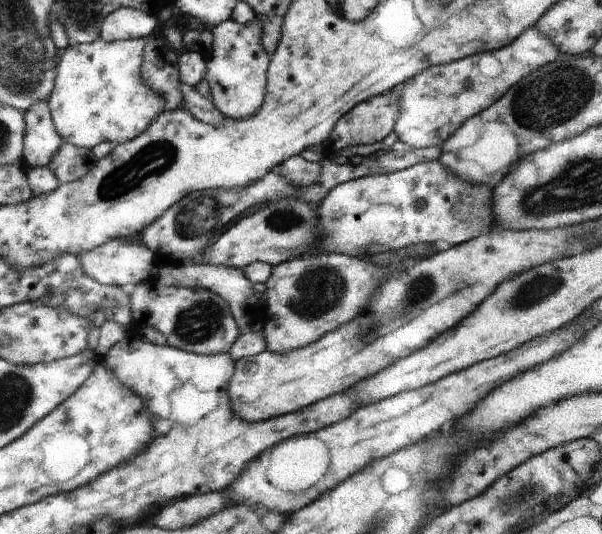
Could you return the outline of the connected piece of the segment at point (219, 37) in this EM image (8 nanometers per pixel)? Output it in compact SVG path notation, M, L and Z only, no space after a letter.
M230 18L217 24L212 31L212 55L206 62L204 78L210 87L211 101L227 118L235 120L253 117L265 102L270 59L270 54L261 43L261 20L256 18L250 25L241 25Z

